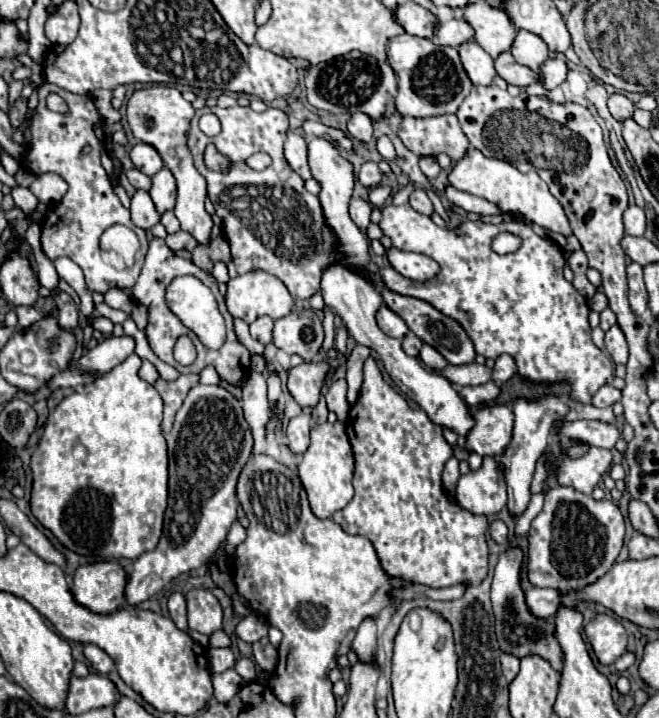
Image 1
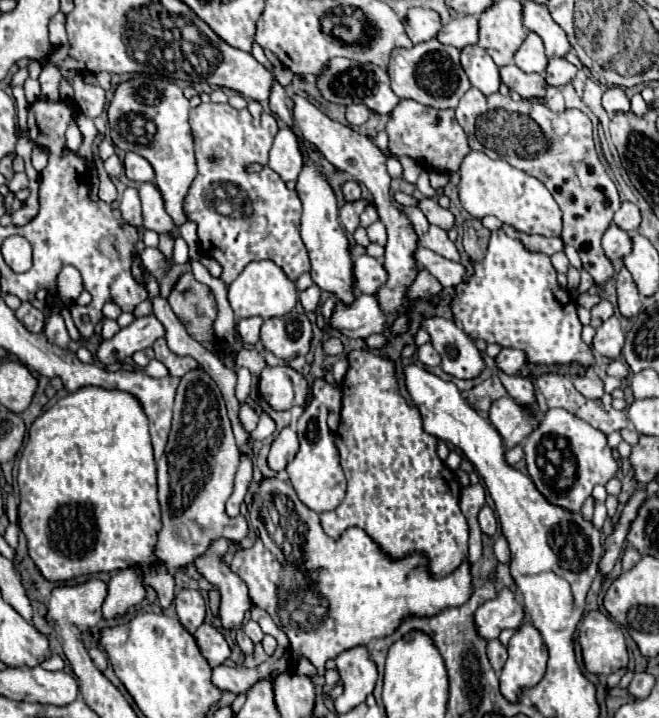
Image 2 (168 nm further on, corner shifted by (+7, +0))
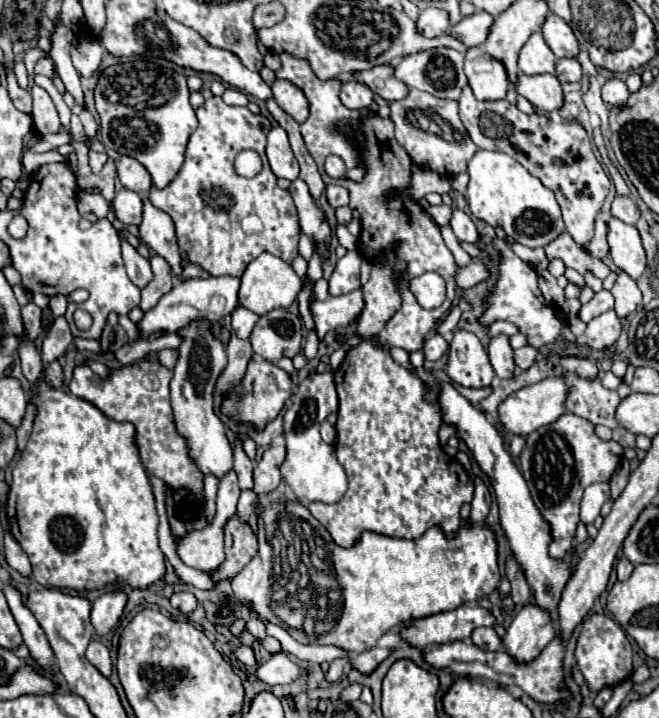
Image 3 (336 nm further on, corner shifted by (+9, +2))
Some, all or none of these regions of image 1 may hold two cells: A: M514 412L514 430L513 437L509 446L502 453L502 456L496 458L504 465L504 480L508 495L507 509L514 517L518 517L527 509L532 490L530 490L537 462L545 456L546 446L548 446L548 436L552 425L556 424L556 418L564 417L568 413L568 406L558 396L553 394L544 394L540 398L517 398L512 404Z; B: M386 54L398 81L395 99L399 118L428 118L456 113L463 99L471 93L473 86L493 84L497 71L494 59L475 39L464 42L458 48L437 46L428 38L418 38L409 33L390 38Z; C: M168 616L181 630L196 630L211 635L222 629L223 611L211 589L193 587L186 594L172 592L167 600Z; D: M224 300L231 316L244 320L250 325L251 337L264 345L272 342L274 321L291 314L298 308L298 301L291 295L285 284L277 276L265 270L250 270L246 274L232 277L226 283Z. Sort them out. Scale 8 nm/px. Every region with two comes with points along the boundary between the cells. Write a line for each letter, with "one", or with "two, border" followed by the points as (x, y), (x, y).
A: one
B: two, border (458, 48), (457, 53), (461, 65), (473, 85)
C: two, border (184, 594), (186, 611), (188, 628)
D: two, border (273, 321), (268, 315), (261, 315), (250, 325)

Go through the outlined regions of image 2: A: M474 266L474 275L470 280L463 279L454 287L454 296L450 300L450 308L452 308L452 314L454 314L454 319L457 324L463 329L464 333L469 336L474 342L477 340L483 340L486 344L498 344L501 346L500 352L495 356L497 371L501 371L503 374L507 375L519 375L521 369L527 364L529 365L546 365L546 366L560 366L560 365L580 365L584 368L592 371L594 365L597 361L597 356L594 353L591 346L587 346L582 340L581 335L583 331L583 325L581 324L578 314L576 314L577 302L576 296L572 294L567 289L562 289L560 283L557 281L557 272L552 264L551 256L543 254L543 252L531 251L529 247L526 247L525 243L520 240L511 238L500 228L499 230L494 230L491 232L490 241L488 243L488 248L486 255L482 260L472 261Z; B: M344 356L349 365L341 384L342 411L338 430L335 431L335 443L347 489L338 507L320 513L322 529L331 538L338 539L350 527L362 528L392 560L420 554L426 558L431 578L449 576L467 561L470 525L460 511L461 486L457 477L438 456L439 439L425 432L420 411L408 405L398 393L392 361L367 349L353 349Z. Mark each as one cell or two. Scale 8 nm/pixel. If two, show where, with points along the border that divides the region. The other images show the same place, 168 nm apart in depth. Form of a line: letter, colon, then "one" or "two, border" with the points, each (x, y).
A: two, border (501, 348), (520, 349), (528, 363)
B: one

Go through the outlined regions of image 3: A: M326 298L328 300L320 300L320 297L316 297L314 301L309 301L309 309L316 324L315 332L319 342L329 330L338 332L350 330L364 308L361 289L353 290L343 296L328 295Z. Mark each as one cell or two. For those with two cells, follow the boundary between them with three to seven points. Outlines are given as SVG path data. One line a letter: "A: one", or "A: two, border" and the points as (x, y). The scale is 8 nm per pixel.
A: one

